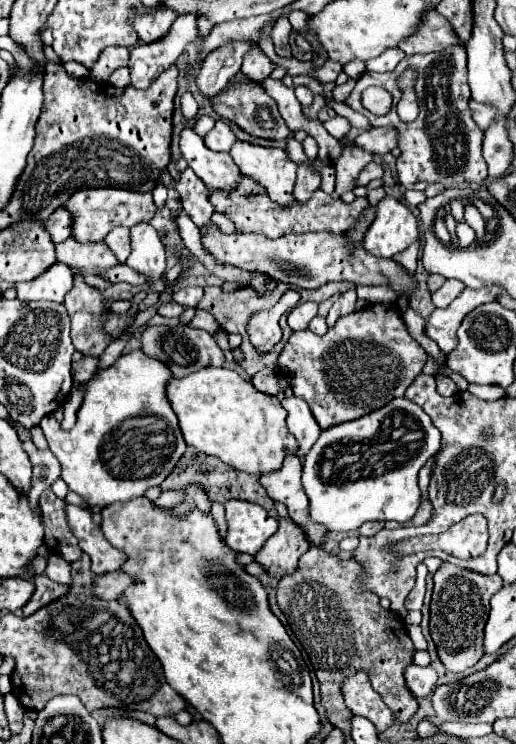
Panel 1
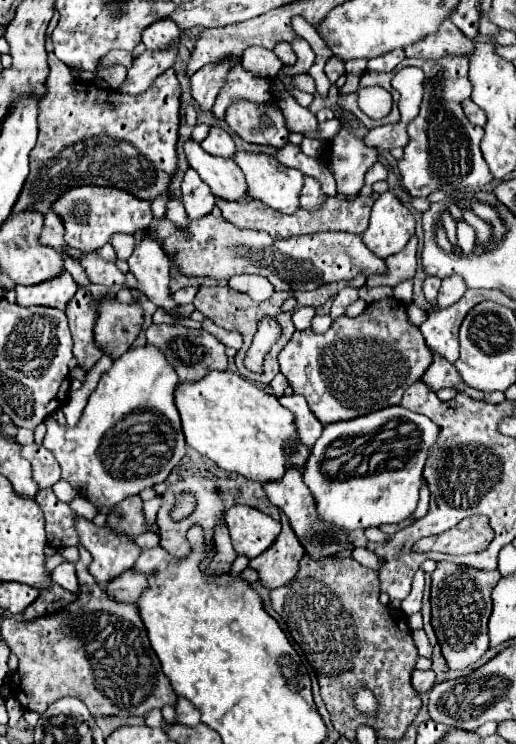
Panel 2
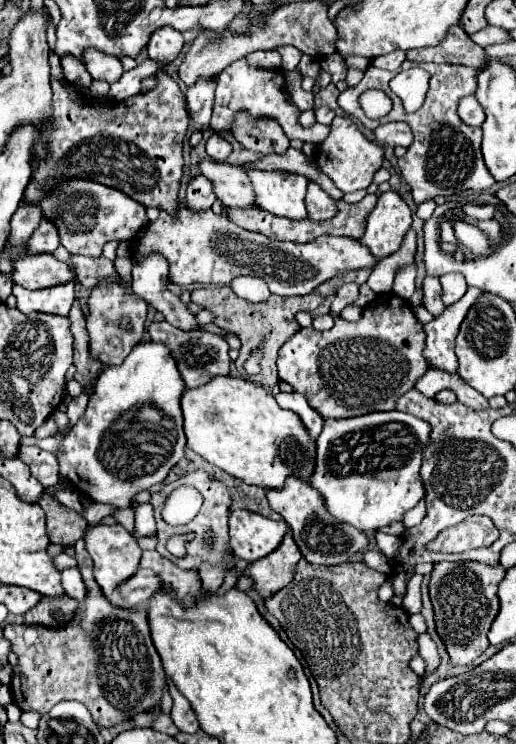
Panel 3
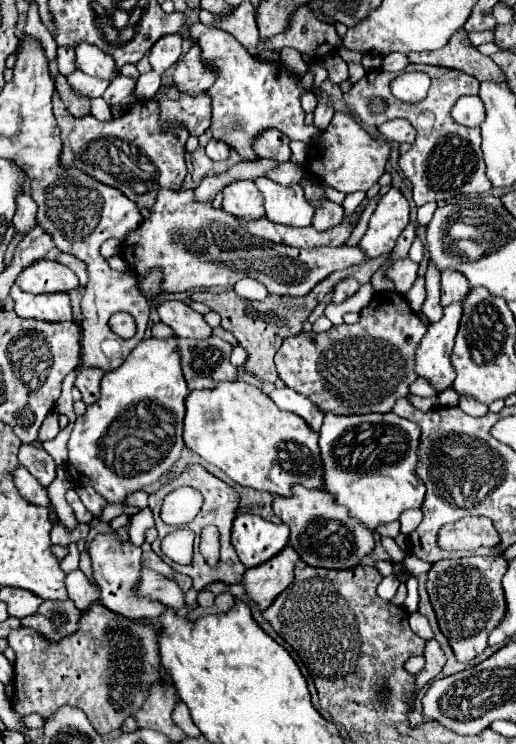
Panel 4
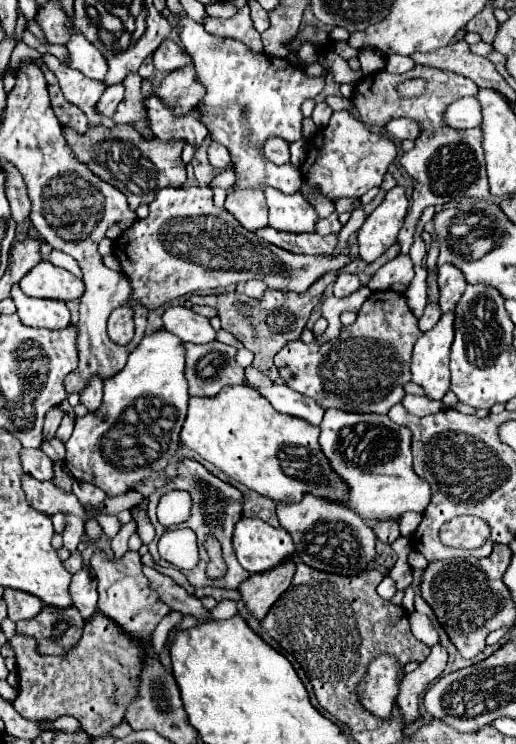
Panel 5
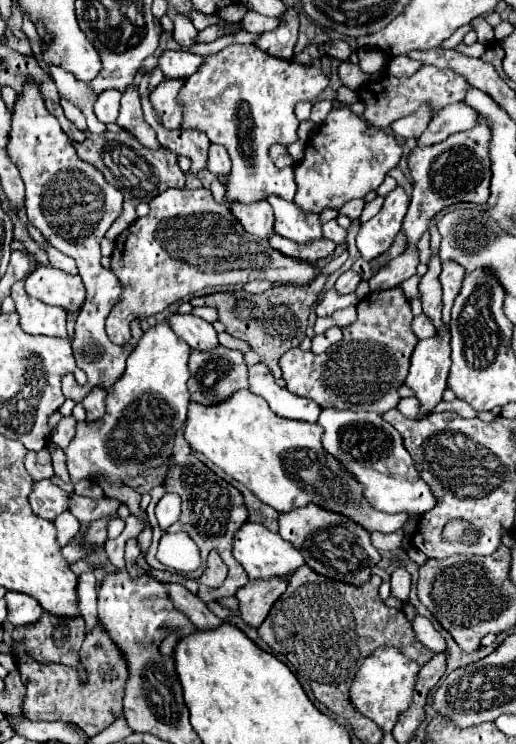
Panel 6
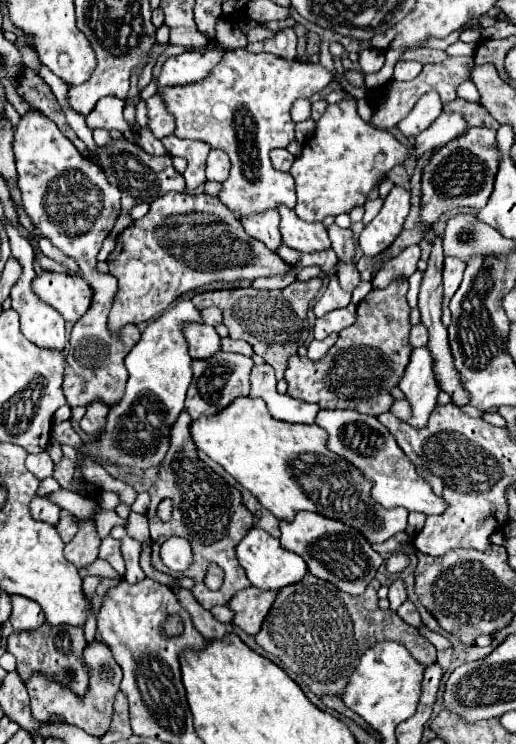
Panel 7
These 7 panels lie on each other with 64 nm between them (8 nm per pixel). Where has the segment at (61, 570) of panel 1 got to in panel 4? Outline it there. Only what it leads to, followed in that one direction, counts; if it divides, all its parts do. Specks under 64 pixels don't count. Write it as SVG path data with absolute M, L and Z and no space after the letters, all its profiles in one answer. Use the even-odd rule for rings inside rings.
M74 570L66 576L66 588L68 588L70 600L76 604L80 612L86 612L98 600L98 588L94 580L86 578L84 572L80 570Z

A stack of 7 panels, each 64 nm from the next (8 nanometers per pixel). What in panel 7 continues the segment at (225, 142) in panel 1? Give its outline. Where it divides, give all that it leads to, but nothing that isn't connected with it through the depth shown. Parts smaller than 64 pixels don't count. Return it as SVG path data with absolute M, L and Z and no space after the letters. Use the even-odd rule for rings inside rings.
M210 150L206 160L206 178L210 182L224 182L228 180L230 160L222 150Z

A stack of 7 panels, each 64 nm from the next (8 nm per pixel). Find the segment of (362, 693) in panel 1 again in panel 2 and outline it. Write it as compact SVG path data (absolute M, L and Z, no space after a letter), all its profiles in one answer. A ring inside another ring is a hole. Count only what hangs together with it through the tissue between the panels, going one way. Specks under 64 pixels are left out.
M368 688L356 690L354 704L356 704L356 708L360 708L360 710L366 712L366 714L376 714L376 708L378 708L378 702L376 702L374 694L372 694Z

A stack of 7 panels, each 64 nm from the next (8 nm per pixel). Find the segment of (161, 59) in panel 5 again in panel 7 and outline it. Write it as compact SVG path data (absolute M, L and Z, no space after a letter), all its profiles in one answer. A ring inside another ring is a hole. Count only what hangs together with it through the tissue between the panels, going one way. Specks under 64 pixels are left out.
M210 50L206 54L198 52L184 52L178 56L172 56L162 66L162 72L158 76L158 86L182 86L200 82L212 72L212 68L222 60L220 50Z

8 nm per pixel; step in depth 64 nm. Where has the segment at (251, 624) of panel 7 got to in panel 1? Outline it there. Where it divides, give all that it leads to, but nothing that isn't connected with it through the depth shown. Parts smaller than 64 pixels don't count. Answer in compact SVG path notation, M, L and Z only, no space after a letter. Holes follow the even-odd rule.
M276 504L278 510L278 522L280 528L264 544L264 548L254 556L254 562L258 562L264 572L268 572L274 578L282 578L286 574L292 574L298 566L298 558L310 548L304 532L292 522L288 516L288 510L284 504Z

